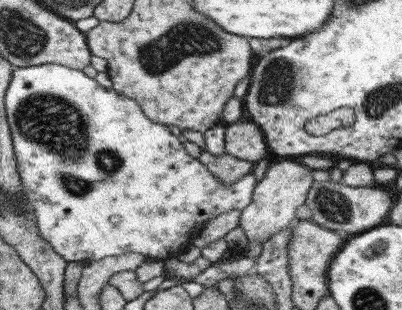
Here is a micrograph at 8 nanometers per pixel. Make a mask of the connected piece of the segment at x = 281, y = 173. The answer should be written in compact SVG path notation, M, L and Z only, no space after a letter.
M283 160L271 164L263 179L255 184L250 202L241 210L238 226L248 241L263 243L278 231L290 226L295 220L295 211L303 205L312 184L311 170L297 161Z

